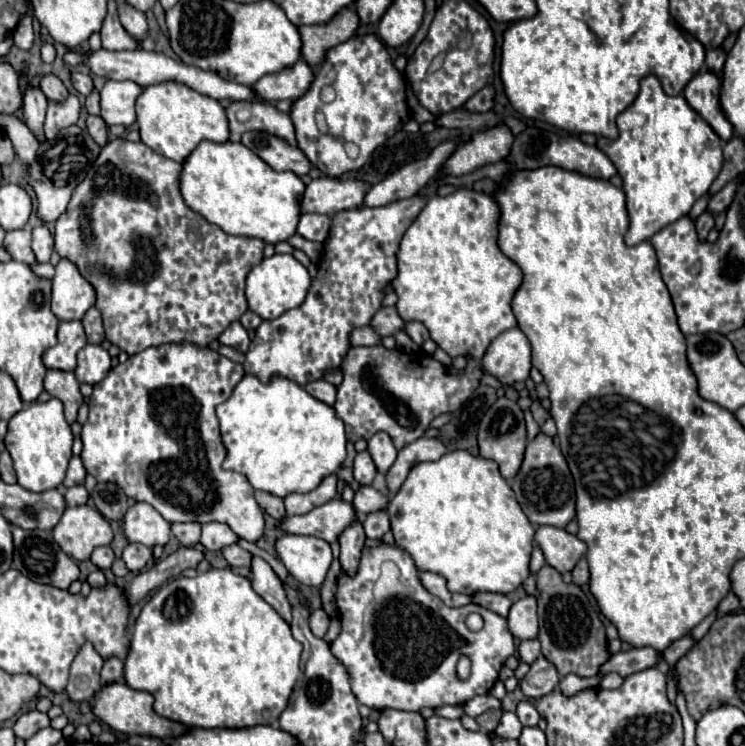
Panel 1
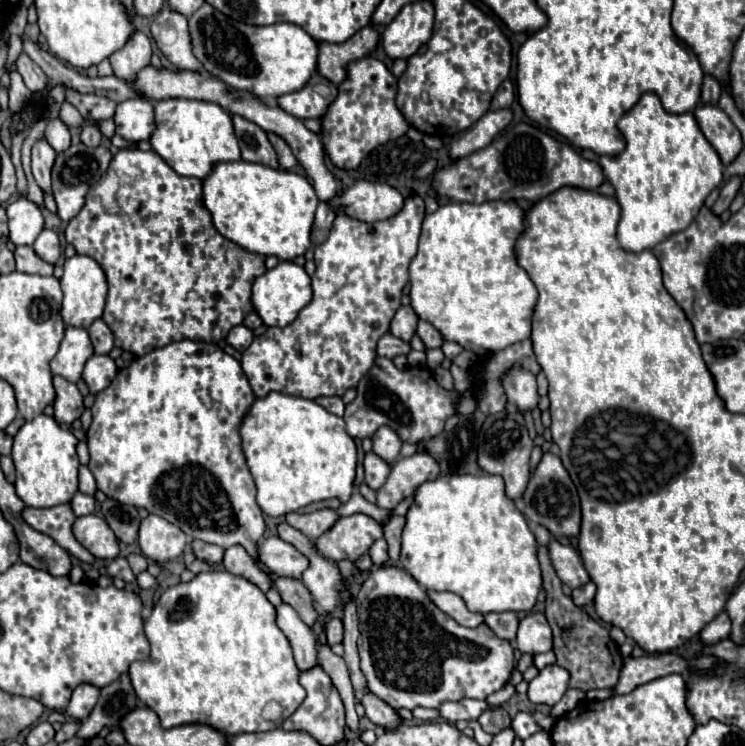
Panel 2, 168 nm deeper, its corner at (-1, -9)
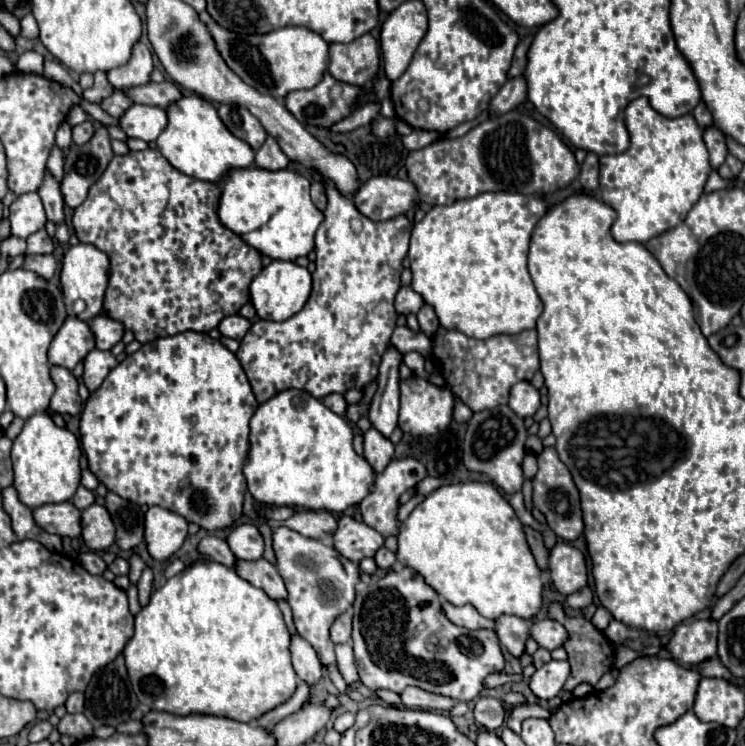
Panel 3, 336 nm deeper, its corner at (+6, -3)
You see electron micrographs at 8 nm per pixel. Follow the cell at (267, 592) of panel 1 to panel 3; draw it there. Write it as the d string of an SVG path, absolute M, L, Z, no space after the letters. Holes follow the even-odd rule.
M293 634L289 650L297 676L313 686L321 678L321 660L317 652L313 652L313 646L307 640L301 640L299 634Z

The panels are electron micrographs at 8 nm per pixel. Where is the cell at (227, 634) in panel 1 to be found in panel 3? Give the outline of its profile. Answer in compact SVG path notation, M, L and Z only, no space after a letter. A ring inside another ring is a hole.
M201 560L151 594L149 604L135 616L135 636L125 646L123 656L133 692L147 708L177 716L211 714L251 722L289 700L295 692L297 674L289 658L289 638L291 634L275 600L239 578L233 568Z

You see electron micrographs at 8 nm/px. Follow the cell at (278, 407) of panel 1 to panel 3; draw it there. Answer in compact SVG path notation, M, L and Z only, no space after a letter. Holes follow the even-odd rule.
M283 390L263 402L251 418L249 434L249 462L243 468L247 478L249 494L267 506L299 506L307 510L327 510L343 512L353 504L359 504L375 480L375 474L365 458L357 456L353 450L353 430L347 420L331 412L319 398L305 390Z

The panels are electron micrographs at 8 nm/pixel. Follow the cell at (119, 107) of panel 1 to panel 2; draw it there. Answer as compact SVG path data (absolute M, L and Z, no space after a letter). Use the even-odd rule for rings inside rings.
M128 100L120 102L114 114L116 134L124 140L140 142L148 140L156 130L154 122L154 104L148 100Z

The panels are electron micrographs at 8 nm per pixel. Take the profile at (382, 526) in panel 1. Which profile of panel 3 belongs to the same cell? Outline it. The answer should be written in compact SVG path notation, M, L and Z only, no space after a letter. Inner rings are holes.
M381 546L377 552L375 552L375 564L379 566L379 568L383 568L383 570L389 570L391 566L393 566L393 562L395 562L395 554L391 552L391 550L387 550L385 546Z

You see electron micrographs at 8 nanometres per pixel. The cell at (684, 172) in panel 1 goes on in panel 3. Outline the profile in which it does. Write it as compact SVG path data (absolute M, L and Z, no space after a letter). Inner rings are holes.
M635 98L625 108L625 126L631 136L631 146L613 156L601 156L601 174L599 174L599 188L601 198L617 212L617 220L611 228L611 234L617 242L639 242L645 244L647 240L675 228L693 208L693 204L703 194L703 186L711 174L709 152L701 138L701 128L691 114L679 118L665 118L657 110L651 108L647 98Z

